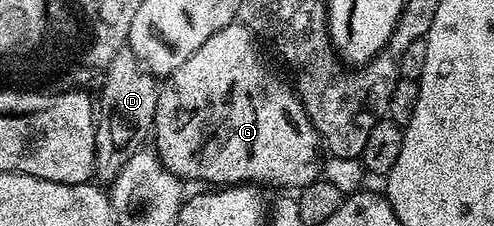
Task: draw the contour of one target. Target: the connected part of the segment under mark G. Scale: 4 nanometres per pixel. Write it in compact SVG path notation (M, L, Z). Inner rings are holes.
M233 22L222 28L210 38L172 76L169 77L170 85L161 89L158 98L158 118L156 121L156 151L162 159L162 164L174 176L183 182L189 180L203 180L206 186L263 186L262 184L279 184L282 188L294 188L301 190L311 184L320 176L320 159L318 160L318 148L320 152L320 137L310 116L306 113L306 107L298 97L297 91L289 83L285 84L272 69L266 65L262 52L258 49L259 41L253 32L249 32L240 22Z

